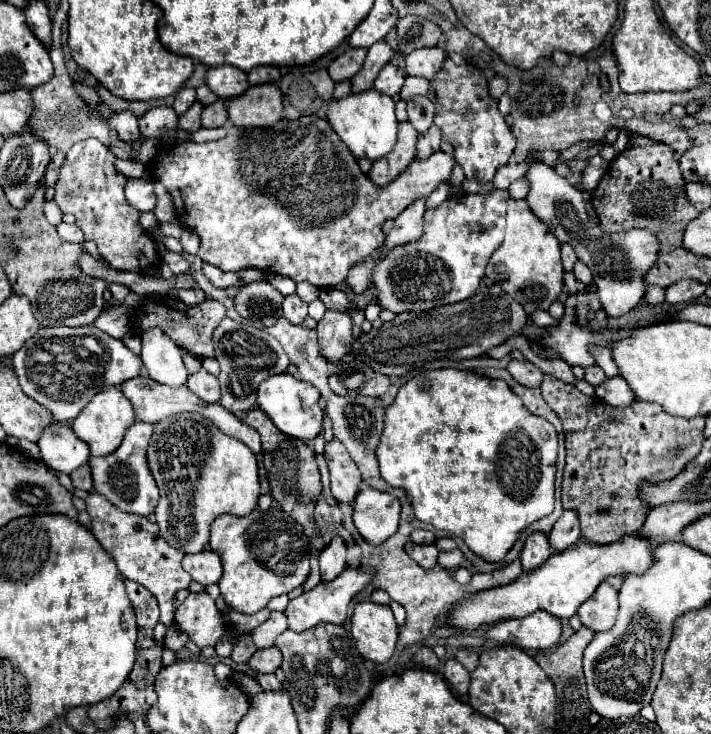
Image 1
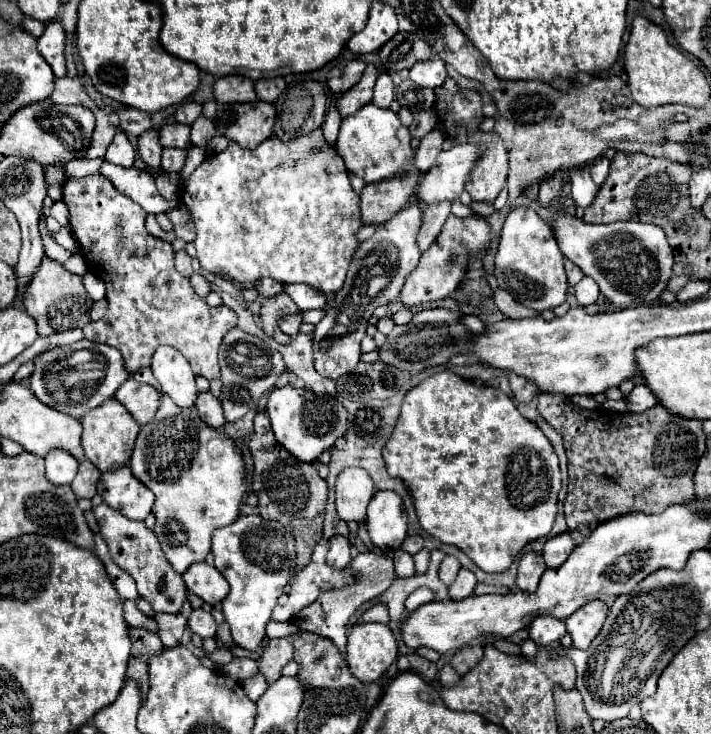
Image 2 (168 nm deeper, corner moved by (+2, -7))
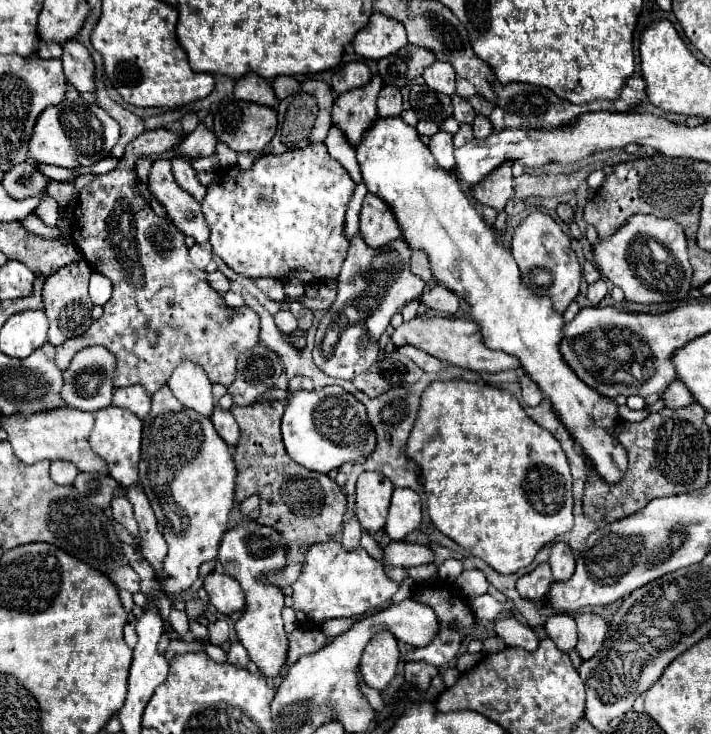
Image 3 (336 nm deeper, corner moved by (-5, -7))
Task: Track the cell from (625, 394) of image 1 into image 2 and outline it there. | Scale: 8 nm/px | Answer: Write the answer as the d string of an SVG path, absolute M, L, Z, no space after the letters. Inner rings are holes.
M638 383L628 395L624 395L624 401L628 403L628 413L644 413L646 409L658 405L658 399L650 395L650 389L644 383Z

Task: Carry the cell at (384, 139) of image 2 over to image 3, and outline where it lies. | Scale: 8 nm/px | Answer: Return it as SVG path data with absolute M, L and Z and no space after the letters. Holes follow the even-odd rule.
M401 117L377 119L373 127L365 133L361 145L357 147L357 161L361 165L363 181L369 193L381 197L391 207L409 249L419 249L427 253L435 281L439 281L445 289L449 289L459 297L459 309L465 315L469 315L469 319L473 319L473 323L479 327L483 343L489 349L505 351L517 357L525 373L539 385L541 393L551 401L555 415L561 419L563 427L569 431L573 441L583 449L585 457L599 473L599 477L603 481L609 481L609 485L621 481L627 469L627 453L625 447L615 437L615 425L619 419L615 401L601 397L601 393L597 393L595 389L589 389L589 385L585 385L567 365L567 361L561 357L559 343L561 337L565 337L563 317L553 309L549 297L541 297L533 293L529 287L525 287L511 251L503 247L501 237L493 231L491 225L483 221L477 209L471 205L455 173L445 171L437 165L429 147L419 139L415 127L407 125Z

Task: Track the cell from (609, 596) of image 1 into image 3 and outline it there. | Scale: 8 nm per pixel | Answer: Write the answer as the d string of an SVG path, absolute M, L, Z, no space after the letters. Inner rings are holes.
M581 613L575 617L577 621L577 627L579 627L579 641L577 641L577 653L583 661L587 661L589 657L593 657L605 637L607 637L607 623L599 617L599 615L593 615L593 613Z

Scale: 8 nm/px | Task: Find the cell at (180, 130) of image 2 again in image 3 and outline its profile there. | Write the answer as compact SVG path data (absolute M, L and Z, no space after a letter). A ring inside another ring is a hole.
M167 129L145 131L141 133L141 137L135 137L127 145L123 159L113 171L105 175L97 175L81 191L79 201L73 209L71 239L81 251L81 255L87 259L91 269L111 279L113 295L105 303L105 313L99 321L93 321L91 327L81 337L69 339L57 347L55 361L59 369L65 371L71 365L73 355L81 351L83 347L103 345L117 359L117 369L113 377L115 387L143 385L145 391L153 395L167 385L173 369L181 361L193 361L201 365L207 377L211 379L211 383L221 383L229 387L237 375L237 357L259 343L259 315L247 307L233 309L223 301L223 297L207 283L207 273L203 269L197 269L189 261L185 235L167 217L159 217L151 209L143 193L137 189L137 183L139 183L137 169L135 169L137 159L149 157L149 155L161 155L177 147L179 143L181 139L173 131L167 131Z

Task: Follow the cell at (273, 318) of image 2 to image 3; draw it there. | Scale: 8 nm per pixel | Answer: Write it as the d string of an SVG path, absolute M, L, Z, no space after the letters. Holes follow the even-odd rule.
M337 279L321 283L317 297L313 297L313 299L311 299L311 297L301 297L299 301L301 301L307 309L321 309L321 311L329 311L329 309L331 309L331 305L333 305L333 301L335 301L335 297L337 297L335 293L337 293Z

